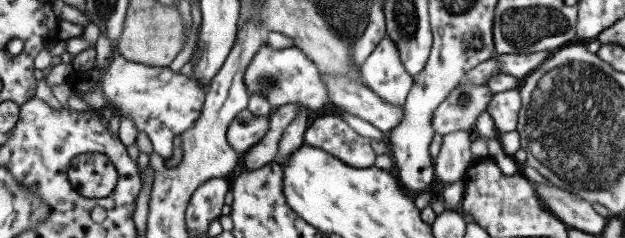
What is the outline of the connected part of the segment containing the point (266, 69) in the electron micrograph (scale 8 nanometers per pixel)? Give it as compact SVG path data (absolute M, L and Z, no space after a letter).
M267 42L255 52L250 62L244 67L243 85L246 93L258 93L266 97L273 110L287 103L299 103L307 110L327 109L332 101L328 98L325 86L315 64L295 46L272 49Z

